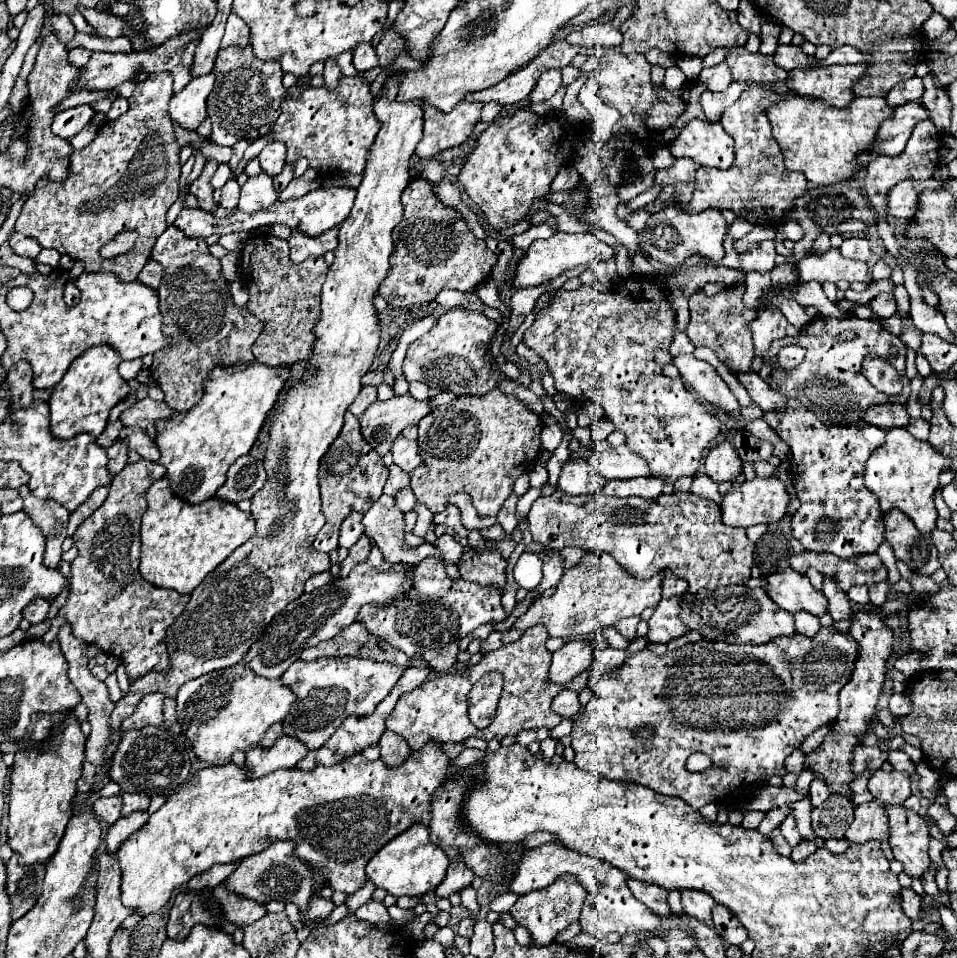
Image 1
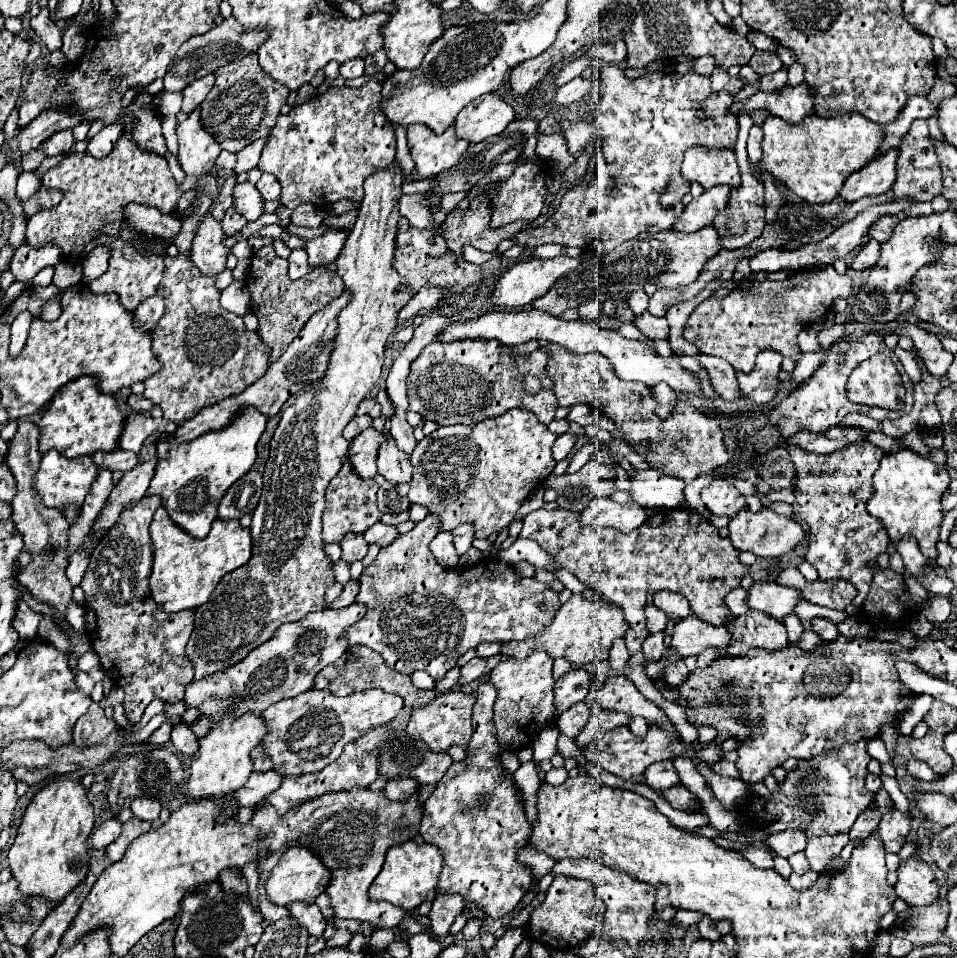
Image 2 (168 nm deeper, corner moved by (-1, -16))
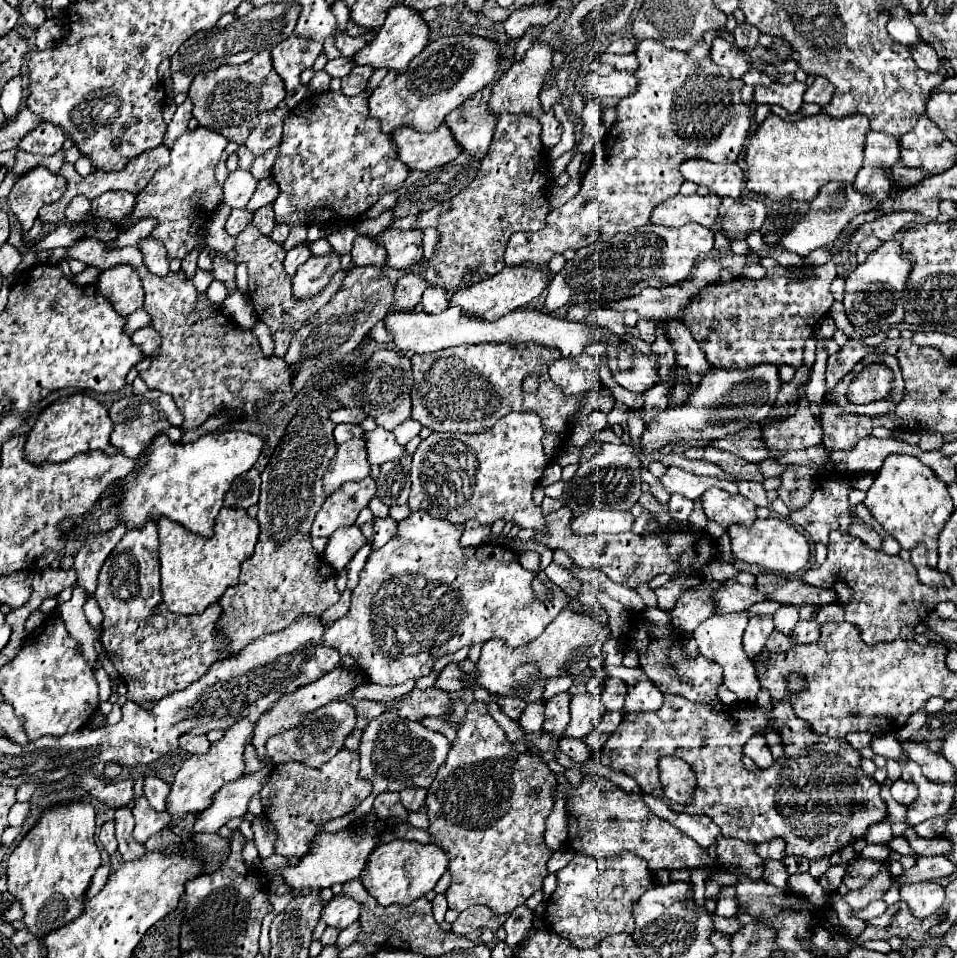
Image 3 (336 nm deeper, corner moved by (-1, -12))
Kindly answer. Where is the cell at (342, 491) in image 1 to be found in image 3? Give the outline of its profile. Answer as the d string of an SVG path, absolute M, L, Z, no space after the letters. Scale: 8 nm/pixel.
M363 478L361 482L345 484L335 496L327 498L321 510L317 512L317 518L311 526L311 538L323 536L329 538L337 528L355 524L359 512L369 504L369 500L375 496L375 480Z

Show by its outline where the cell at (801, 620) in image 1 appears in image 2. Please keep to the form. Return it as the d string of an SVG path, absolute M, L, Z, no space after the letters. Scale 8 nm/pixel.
M797 614L787 616L787 620L783 620L783 624L785 624L787 634L789 634L789 644L797 644L801 640L801 636L803 636L803 624L797 618Z

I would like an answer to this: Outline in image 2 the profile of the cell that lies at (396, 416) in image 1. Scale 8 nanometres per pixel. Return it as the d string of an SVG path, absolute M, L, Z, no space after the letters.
M367 428L363 434L359 434L351 446L349 446L349 462L353 466L353 470L357 472L357 476L361 478L373 478L377 474L377 452L381 448L383 442L387 442L387 434L375 430L375 428Z

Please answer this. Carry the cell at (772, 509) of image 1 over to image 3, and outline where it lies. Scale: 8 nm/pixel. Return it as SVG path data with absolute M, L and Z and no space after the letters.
M767 518L767 520L755 520L751 528L747 526L731 526L729 528L731 546L735 560L763 566L771 572L781 574L795 574L809 562L809 542L803 534L799 534L789 522L781 518Z

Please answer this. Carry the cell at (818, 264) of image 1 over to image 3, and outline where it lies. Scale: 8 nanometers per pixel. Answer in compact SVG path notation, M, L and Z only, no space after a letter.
M833 262L817 268L769 268L769 274L761 280L741 278L707 288L699 300L691 302L683 322L713 368L743 370L759 364L789 364L797 368L803 364L805 340L813 334L817 322L833 304L829 286L835 278L837 266Z

